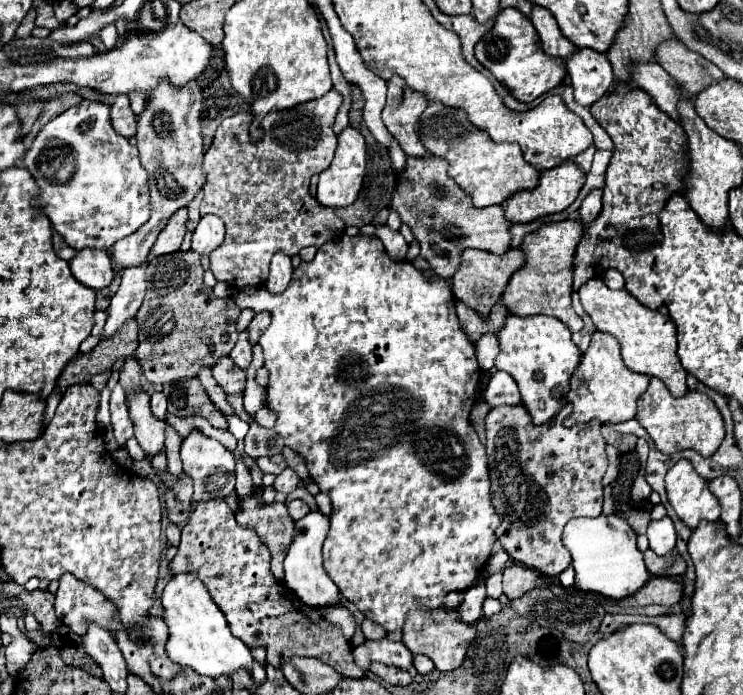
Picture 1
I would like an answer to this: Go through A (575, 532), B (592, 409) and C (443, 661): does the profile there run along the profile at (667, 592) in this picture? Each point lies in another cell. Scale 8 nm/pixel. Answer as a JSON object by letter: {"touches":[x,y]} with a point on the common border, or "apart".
{"A":{"touches":[643,586]},"B":"apart","C":"apart"}

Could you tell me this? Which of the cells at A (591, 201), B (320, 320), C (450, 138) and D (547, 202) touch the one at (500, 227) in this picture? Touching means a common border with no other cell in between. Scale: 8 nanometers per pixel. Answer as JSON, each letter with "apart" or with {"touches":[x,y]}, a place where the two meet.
{"A":"apart","B":{"touches":[441,277]},"C":{"touches":[459,186]},"D":{"touches":[504,214]}}

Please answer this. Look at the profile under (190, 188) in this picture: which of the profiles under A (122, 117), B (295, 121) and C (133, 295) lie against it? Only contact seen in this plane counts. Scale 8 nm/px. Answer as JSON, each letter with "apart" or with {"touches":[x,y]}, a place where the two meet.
{"A":{"touches":[136,126]},"B":{"touches":[202,170]},"C":{"touches":[135,266]}}

